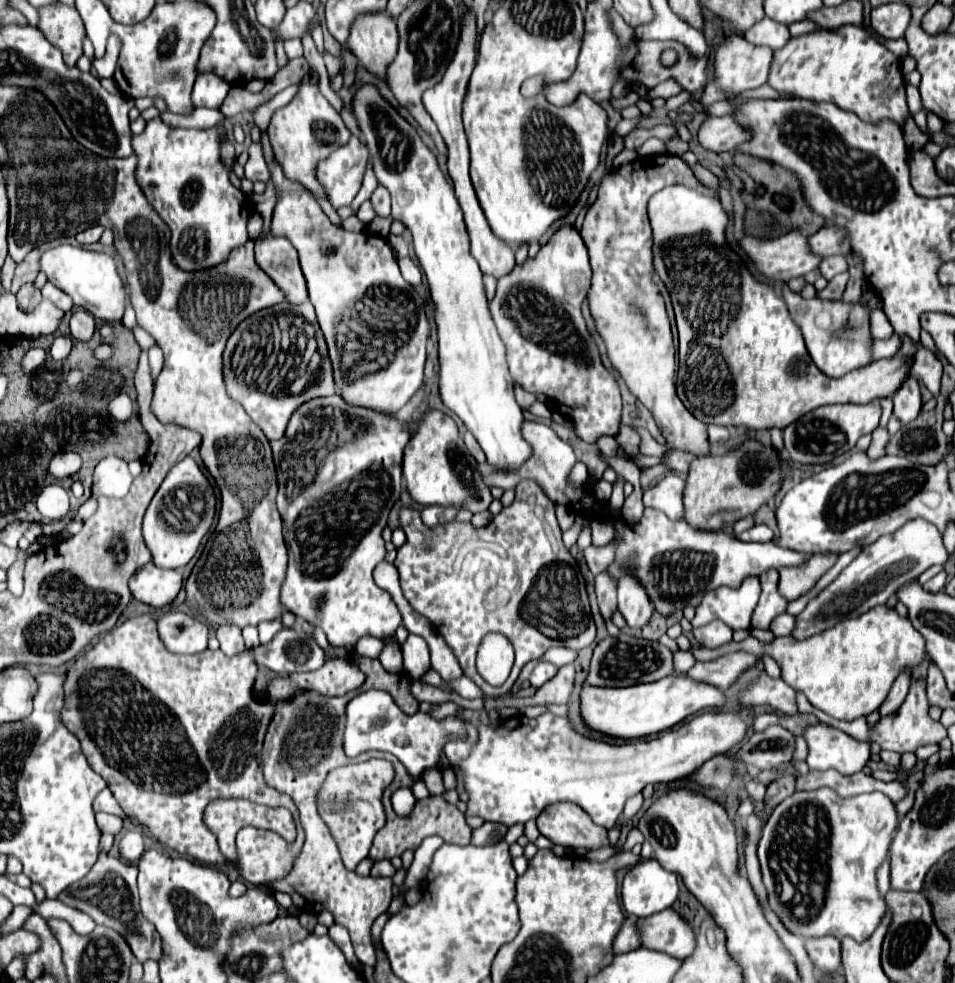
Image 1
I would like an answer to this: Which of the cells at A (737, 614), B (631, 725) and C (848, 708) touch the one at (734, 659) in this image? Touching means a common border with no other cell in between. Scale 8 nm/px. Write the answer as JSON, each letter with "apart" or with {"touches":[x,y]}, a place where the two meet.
{"A":"apart","B":{"touches":[705,682]},"C":{"touches":[729,652]}}

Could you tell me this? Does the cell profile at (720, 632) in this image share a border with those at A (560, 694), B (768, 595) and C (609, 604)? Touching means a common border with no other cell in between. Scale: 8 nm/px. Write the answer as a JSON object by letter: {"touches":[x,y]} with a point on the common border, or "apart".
{"A":"apart","B":"apart","C":"apart"}

